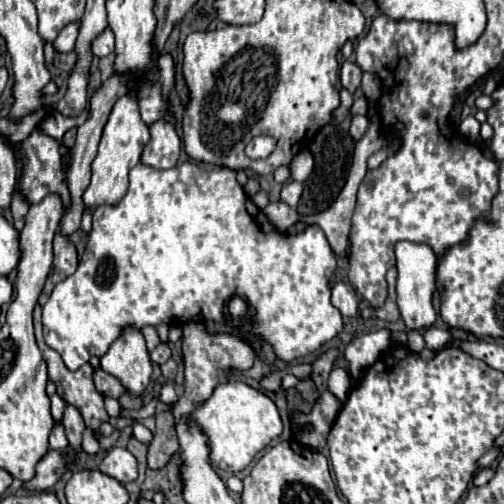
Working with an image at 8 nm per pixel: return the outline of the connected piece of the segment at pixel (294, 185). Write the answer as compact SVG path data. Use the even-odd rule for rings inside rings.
M286 181L284 187L282 187L282 201L288 203L290 207L296 207L298 201L300 201L300 195L302 195L302 183L298 181Z

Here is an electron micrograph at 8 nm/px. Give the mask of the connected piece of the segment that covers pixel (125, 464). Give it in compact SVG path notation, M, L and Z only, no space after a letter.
M114 447L100 463L100 471L110 475L120 483L130 483L138 477L136 473L136 459L128 449Z

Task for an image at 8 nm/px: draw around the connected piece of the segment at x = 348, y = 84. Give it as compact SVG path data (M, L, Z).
M344 61L344 65L340 67L340 83L342 83L342 87L346 87L350 93L354 93L360 87L362 73L364 71L356 63Z

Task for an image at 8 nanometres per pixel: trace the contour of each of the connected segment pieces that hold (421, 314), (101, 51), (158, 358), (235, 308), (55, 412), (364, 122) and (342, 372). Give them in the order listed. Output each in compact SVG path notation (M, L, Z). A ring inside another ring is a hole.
M400 241L396 245L396 267L398 267L398 307L406 323L406 331L422 331L434 325L436 311L432 305L432 295L436 289L436 257L428 245L418 245L410 241Z
M106 29L94 43L92 43L92 53L96 57L106 57L114 51L114 33L110 29Z
M160 343L152 353L150 353L150 359L154 361L154 363L158 363L158 365L162 365L162 363L166 363L168 359L170 359L170 349L168 349L168 345L164 345L164 343Z
M232 297L228 303L228 311L230 311L230 317L244 317L248 313L248 305L244 299Z
M52 395L52 417L56 423L60 423L62 415L64 415L64 409L66 409L66 401L60 397L60 395Z
M354 115L352 117L352 125L350 125L350 135L354 141L358 141L368 129L368 119L364 115Z
M334 369L334 371L330 373L328 389L330 389L338 399L340 399L340 403L346 401L348 391L350 391L350 377L348 377L346 369Z

